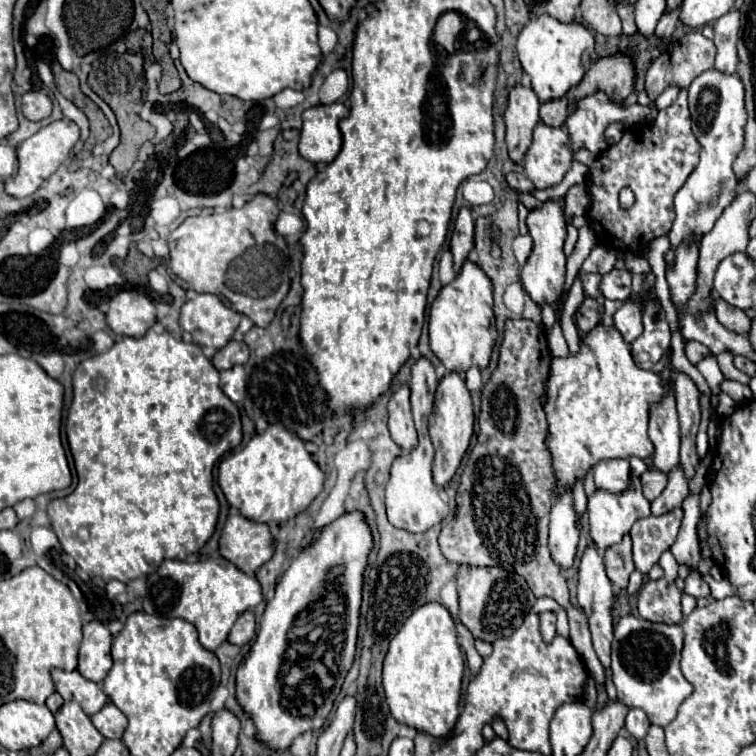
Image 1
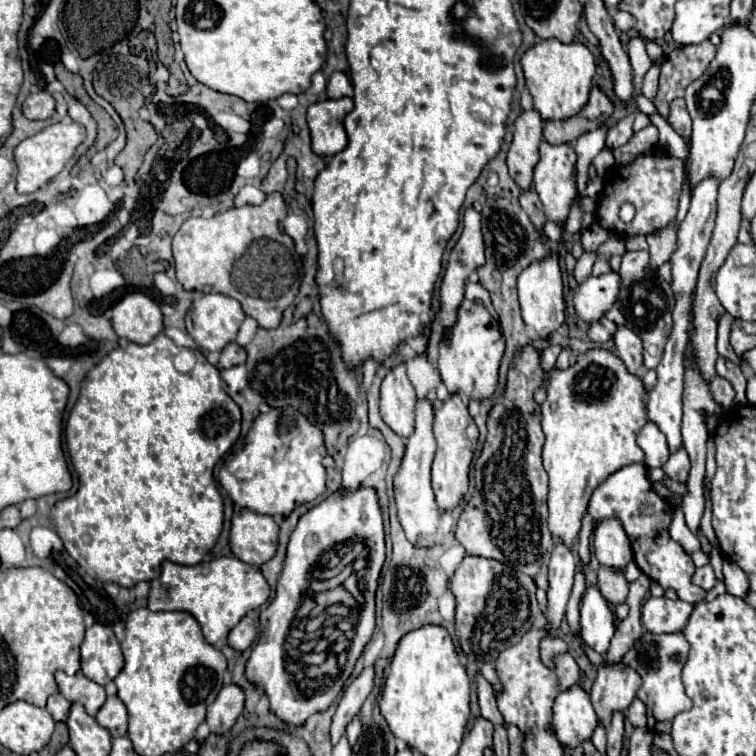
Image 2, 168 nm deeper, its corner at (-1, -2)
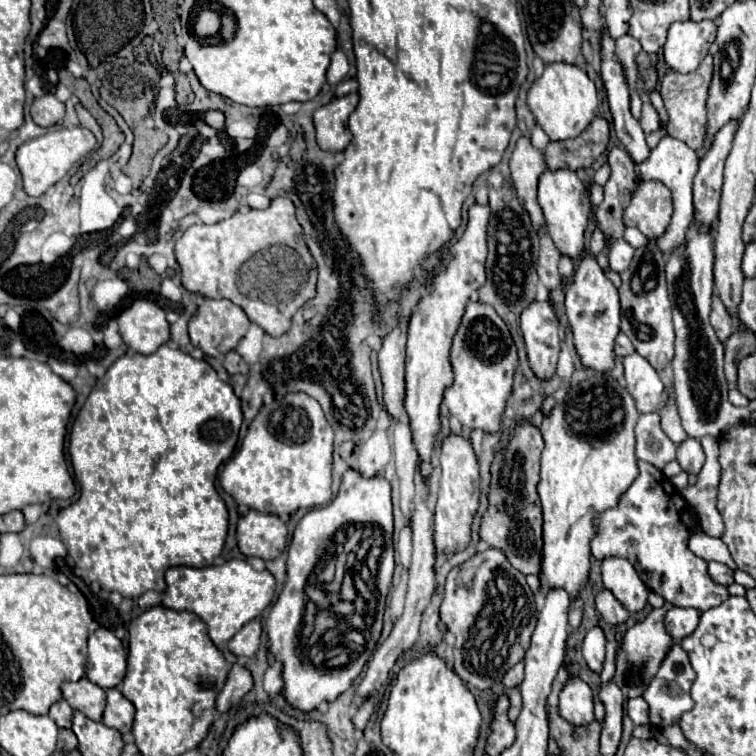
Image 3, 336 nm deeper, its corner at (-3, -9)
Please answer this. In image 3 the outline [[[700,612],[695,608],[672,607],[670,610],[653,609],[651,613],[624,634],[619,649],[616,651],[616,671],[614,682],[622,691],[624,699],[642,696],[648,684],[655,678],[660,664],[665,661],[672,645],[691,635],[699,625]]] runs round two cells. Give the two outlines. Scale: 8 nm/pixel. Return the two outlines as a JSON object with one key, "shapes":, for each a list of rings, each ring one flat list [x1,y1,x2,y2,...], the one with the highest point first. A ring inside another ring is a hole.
{"shapes":[[[663,607,653,609,645,620,631,626,624,634,622,642,619,643,619,649,616,651,616,671,612,679,619,686,624,699,642,696,643,692,647,690,648,684,658,673,660,664,665,661,667,653,671,651,672,645,677,643,673,636,669,634,669,631,666,630,665,614,666,611]],[[672,607,666,610,664,624,677,642,691,635,699,625,700,612,695,608]]]}

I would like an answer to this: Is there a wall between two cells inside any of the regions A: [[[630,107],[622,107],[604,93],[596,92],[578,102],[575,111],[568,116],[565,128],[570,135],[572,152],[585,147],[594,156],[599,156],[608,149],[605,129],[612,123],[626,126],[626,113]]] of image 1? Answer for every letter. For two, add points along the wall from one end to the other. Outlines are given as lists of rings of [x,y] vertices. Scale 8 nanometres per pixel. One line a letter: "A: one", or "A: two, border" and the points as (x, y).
A: one

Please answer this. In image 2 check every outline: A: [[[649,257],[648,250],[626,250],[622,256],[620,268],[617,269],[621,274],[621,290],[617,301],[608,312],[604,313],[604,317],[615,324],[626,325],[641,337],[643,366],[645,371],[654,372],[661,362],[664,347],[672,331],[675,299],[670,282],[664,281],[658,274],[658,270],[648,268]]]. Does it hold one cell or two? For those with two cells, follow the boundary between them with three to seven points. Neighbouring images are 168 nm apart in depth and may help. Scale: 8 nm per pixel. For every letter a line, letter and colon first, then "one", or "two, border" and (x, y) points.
A: one

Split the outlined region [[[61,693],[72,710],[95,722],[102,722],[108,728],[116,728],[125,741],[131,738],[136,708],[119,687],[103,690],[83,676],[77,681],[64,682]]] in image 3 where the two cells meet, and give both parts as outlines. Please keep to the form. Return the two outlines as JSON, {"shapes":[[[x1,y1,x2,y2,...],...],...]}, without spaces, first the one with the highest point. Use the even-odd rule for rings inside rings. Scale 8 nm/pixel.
{"shapes":[[[83,676,77,681,64,682,61,685,61,693,62,699,68,702,72,710,85,714,87,718,95,722,102,722,106,690]],[[119,687,106,690,106,705,102,723,108,728,119,730,125,741,131,738,135,711,135,706,123,696]]]}

